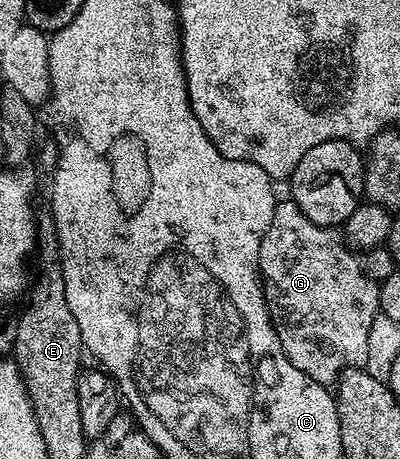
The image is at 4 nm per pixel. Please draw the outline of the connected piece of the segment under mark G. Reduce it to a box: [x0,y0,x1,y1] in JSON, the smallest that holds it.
[259,201,381,385]

